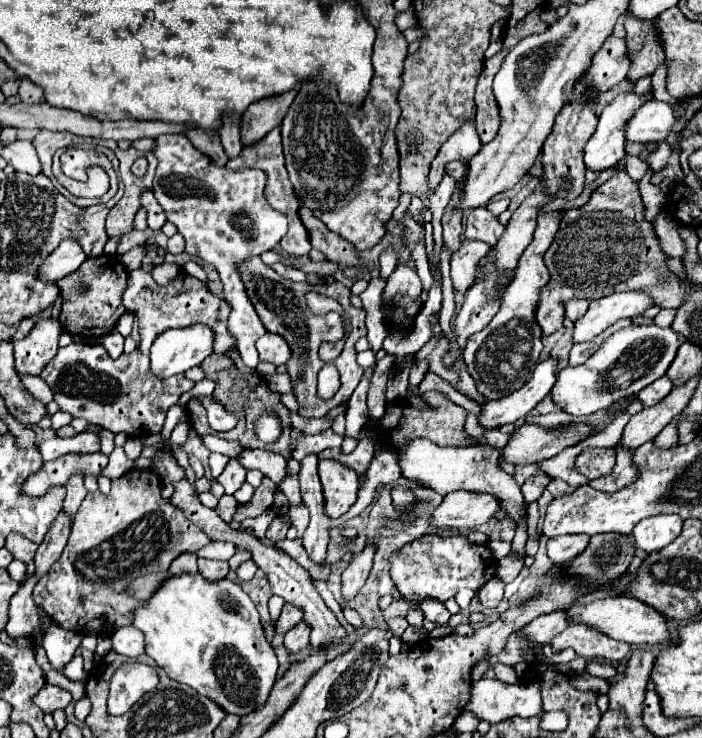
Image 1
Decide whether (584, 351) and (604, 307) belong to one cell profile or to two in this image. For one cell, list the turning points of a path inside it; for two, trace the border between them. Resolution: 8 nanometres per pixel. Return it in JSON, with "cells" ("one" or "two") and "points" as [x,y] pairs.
{"cells":"two","points":[[575,345],[592,340],[603,332],[605,328],[612,326],[619,320],[631,319]]}

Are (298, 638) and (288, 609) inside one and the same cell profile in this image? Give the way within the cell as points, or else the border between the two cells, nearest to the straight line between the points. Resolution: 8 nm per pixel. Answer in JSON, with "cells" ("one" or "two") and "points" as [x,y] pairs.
{"cells":"two","points":[[285,635],[289,630],[291,630],[293,626],[296,626],[300,621],[302,621]]}

